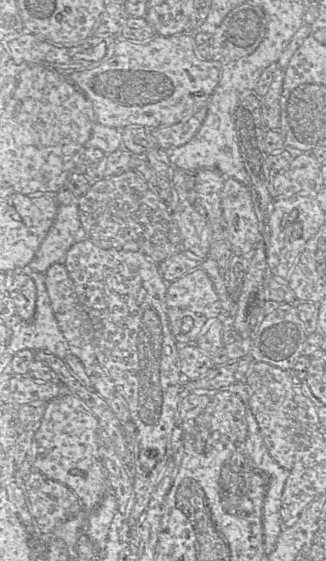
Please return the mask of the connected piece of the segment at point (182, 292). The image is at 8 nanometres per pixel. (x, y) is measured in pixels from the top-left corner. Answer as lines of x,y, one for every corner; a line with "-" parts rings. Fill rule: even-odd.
196,268
168,284
164,309
171,334
179,346
195,343
210,321
222,313
222,305
213,283
202,268

